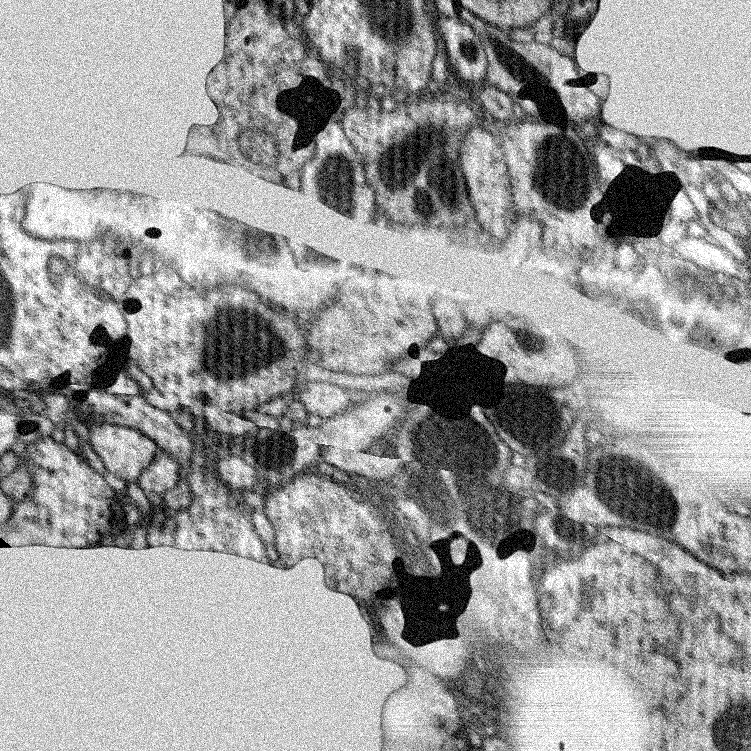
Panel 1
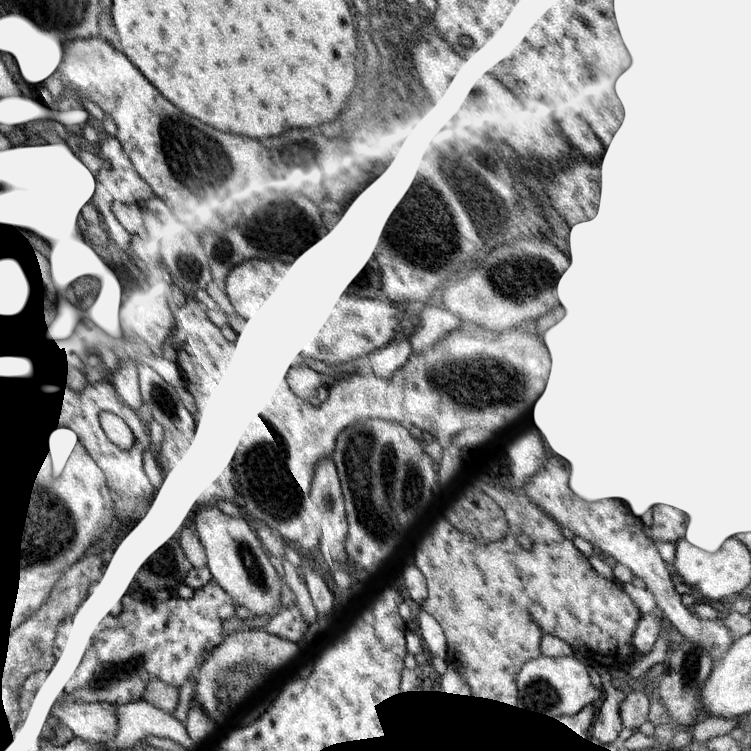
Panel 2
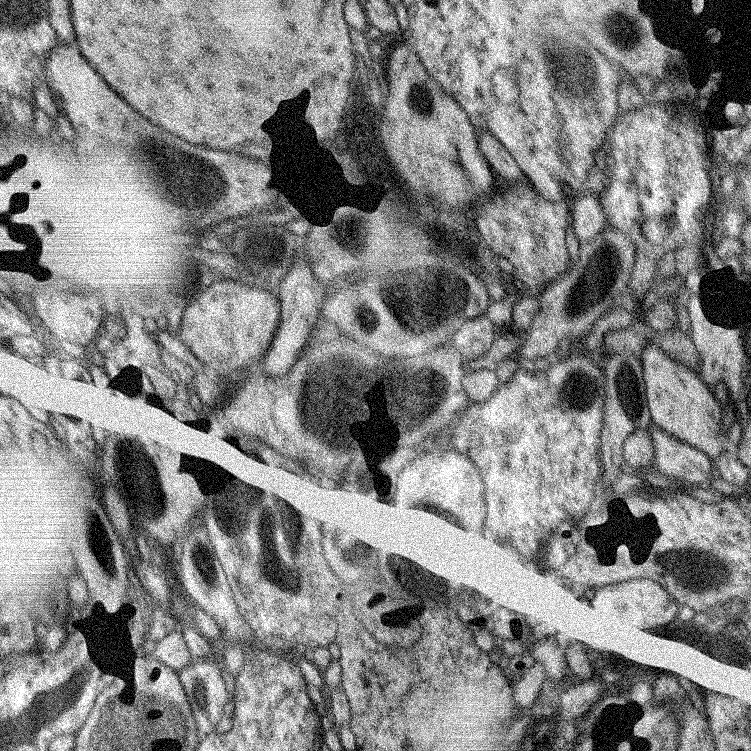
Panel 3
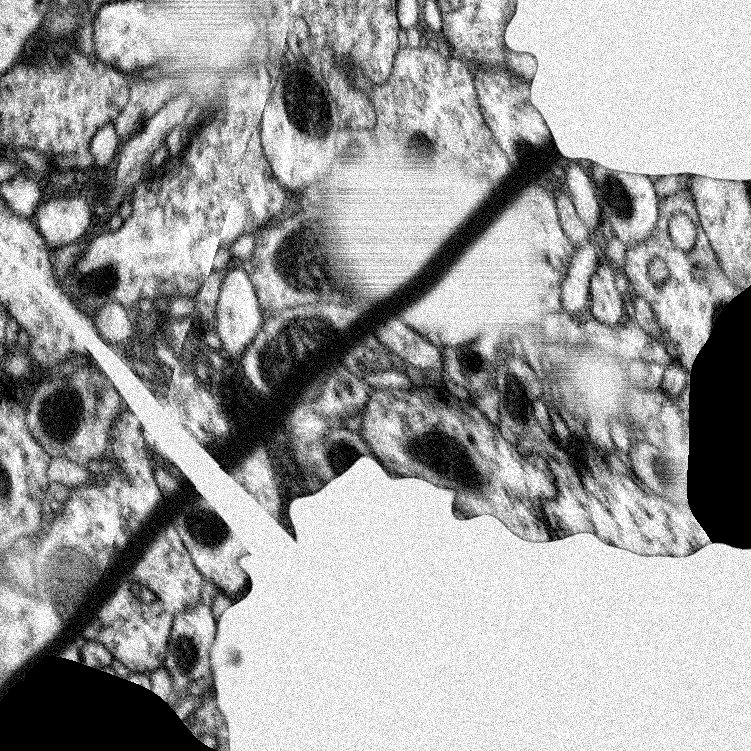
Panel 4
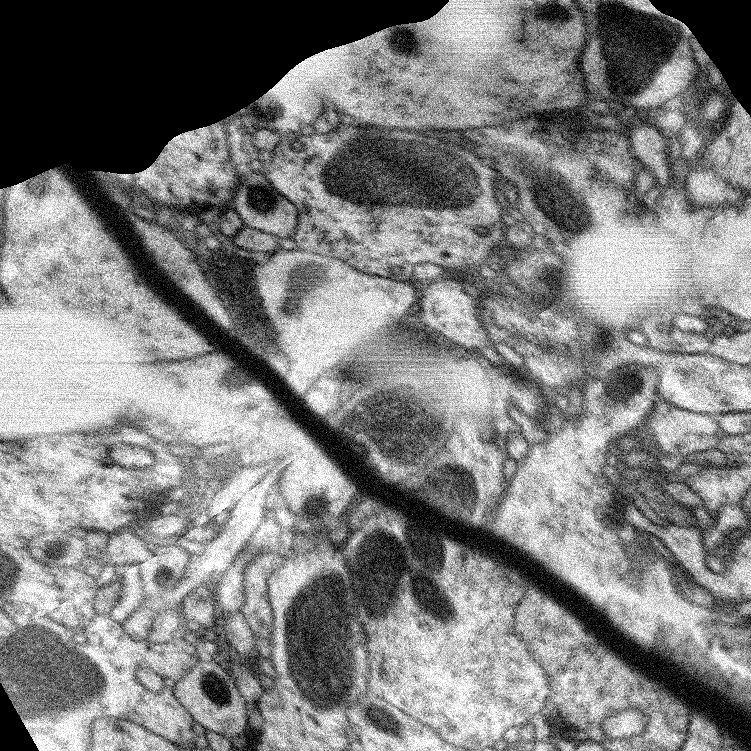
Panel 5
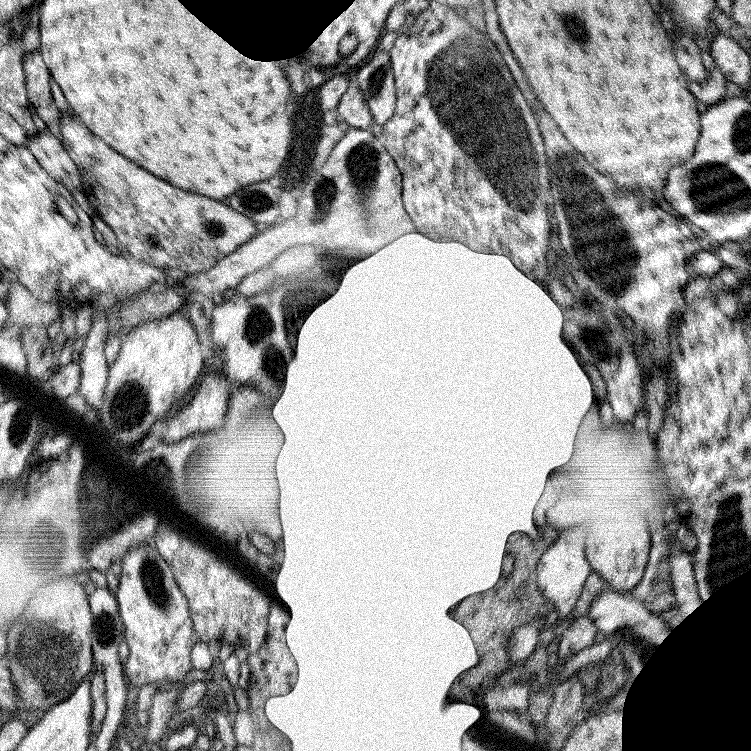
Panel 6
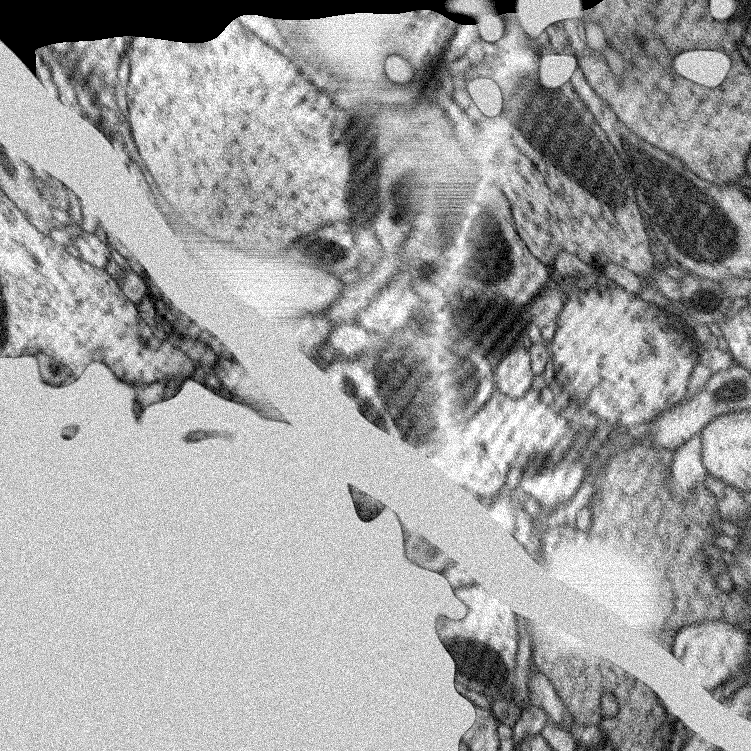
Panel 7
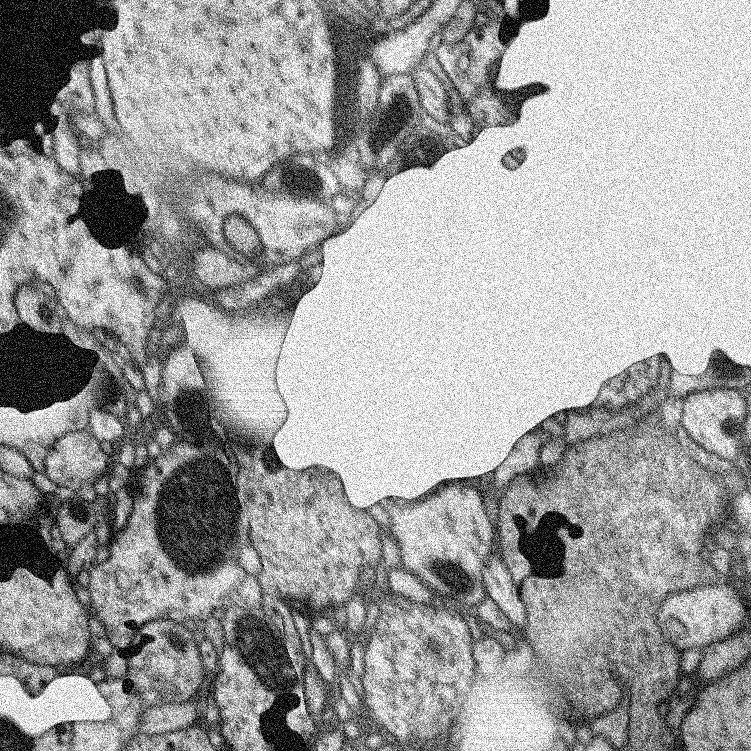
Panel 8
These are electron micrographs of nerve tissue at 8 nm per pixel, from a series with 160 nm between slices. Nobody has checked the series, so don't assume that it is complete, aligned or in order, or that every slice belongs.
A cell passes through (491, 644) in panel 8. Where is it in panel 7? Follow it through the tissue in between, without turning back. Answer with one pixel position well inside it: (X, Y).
(533, 722)

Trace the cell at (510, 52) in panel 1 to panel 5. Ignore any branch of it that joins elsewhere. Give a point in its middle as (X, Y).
(211, 696)

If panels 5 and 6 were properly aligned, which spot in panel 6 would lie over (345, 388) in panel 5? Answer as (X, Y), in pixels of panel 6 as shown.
(320, 270)

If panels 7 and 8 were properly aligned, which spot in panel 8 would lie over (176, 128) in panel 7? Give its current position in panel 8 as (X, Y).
(156, 34)

